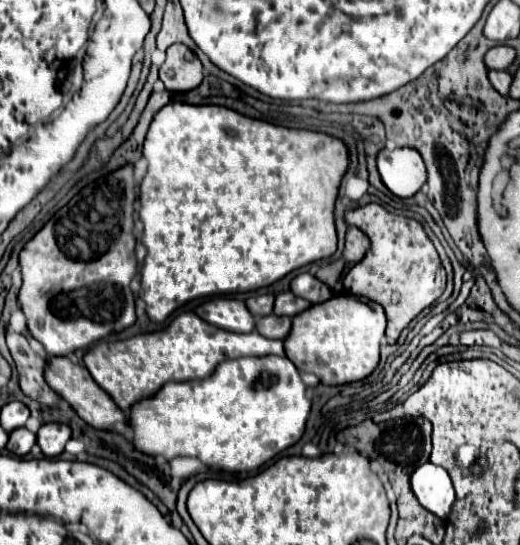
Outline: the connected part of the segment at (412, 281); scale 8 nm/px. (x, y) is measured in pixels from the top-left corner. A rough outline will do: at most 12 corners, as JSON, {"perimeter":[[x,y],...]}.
{"perimeter":[[369,203],[345,221],[371,241],[345,291],[385,309],[387,343],[443,293],[415,219]]}

